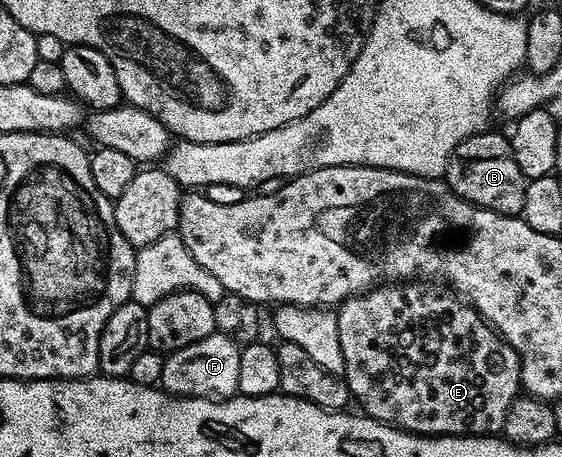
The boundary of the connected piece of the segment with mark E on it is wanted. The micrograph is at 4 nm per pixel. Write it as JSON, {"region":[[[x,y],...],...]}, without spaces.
{"region":[[[383,283],[378,287],[369,289],[365,293],[358,293],[355,297],[348,297],[342,305],[338,306],[337,331],[341,335],[341,355],[345,355],[343,373],[347,382],[347,390],[357,402],[358,408],[366,416],[384,421],[387,425],[394,425],[396,429],[408,429],[411,433],[424,433],[426,437],[481,437],[495,435],[502,430],[505,415],[509,415],[509,407],[521,393],[519,379],[519,356],[508,341],[504,341],[496,330],[484,321],[477,310],[464,298],[448,291],[443,287],[436,287],[431,283]]]}

